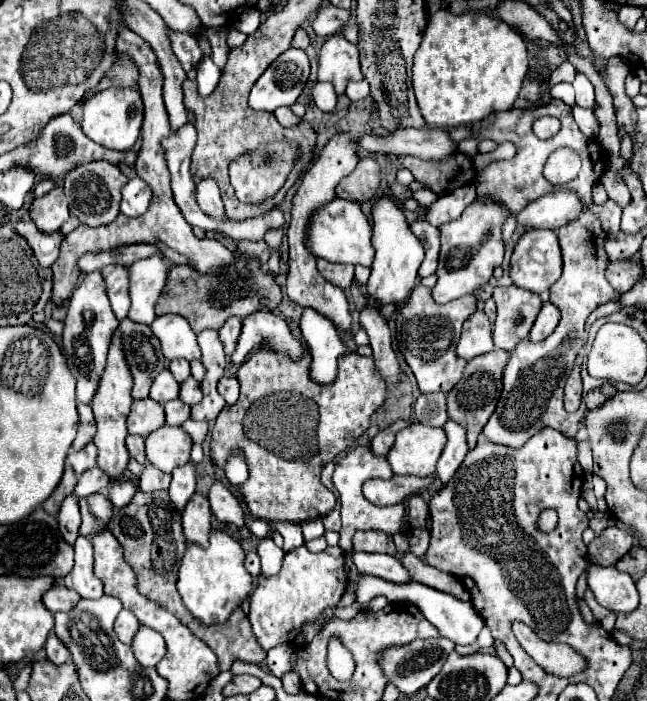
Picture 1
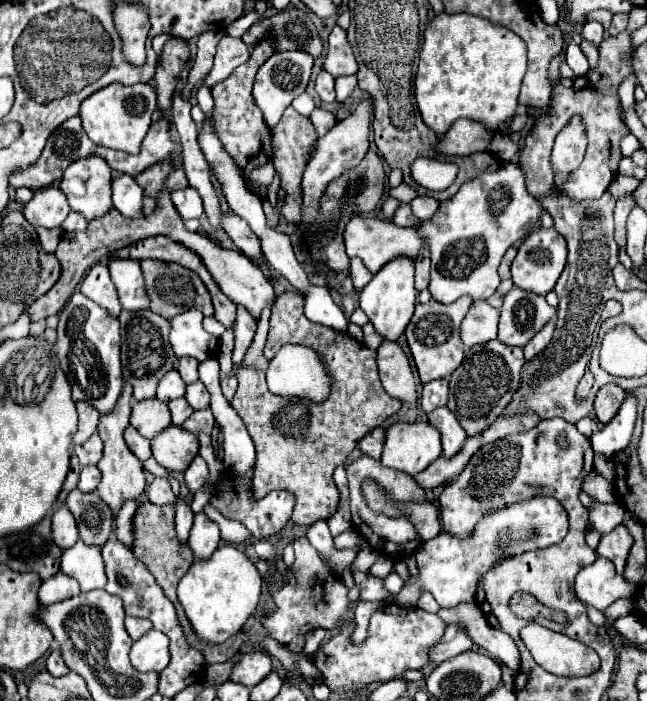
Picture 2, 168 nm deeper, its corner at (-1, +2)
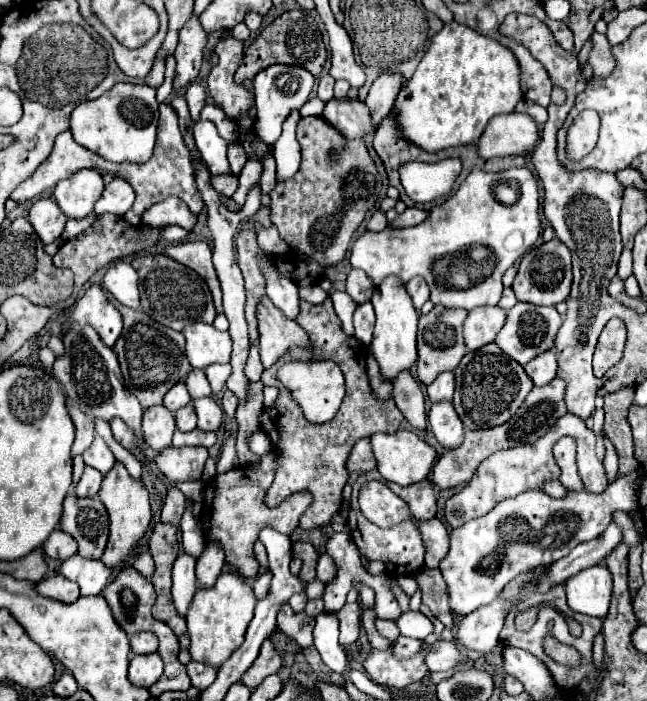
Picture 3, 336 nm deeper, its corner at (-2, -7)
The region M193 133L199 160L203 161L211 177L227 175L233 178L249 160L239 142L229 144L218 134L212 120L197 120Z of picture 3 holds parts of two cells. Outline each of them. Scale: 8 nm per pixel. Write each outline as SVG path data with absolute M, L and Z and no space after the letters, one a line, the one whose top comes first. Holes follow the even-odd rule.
M199 119L195 122L193 133L199 160L203 161L211 177L227 175L233 178L226 156L229 143L218 134L216 124L212 120Z
M239 142L231 143L228 146L226 152L226 156L228 156L228 164L230 164L230 169L232 170L233 175L237 176L244 167L246 161L249 160L249 157Z

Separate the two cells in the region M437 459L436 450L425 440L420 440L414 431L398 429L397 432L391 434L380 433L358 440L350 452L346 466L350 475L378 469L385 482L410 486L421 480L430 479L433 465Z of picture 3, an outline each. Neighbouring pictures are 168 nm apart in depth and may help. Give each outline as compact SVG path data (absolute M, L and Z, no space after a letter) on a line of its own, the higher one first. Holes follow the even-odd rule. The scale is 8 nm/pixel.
M398 429L391 434L376 434L370 437L372 451L377 460L377 469L385 482L399 486L410 486L421 480L430 479L437 452L425 440L420 440L414 431Z
M370 437L361 438L356 442L350 452L346 466L350 475L377 469L377 460L372 451Z

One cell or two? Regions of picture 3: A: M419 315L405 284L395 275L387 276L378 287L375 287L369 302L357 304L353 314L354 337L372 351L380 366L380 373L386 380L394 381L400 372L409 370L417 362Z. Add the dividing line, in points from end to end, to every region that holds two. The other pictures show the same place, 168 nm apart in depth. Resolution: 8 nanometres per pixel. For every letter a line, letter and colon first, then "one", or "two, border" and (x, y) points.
A: two, border (369, 302), (374, 313), (374, 324), (369, 346)

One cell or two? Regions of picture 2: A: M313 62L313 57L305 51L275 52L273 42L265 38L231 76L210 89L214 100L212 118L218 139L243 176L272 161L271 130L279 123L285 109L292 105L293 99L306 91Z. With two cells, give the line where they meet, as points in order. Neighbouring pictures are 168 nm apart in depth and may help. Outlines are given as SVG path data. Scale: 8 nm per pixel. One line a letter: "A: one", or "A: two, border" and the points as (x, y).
A: two, border (275, 52), (256, 71), (251, 87), (254, 103), (260, 111), (264, 124), (270, 130)

